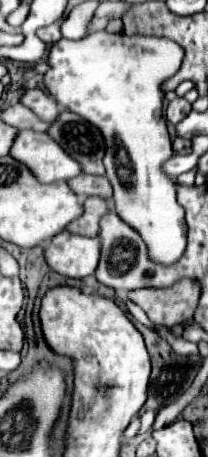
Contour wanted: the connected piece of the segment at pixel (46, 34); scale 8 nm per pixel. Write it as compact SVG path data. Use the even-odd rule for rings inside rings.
M54 23L54 27L46 27L46 29L40 29L40 31L38 31L38 37L40 37L42 41L46 41L48 45L54 45L56 41L60 41L60 39L62 39L62 33L60 33L60 25L62 25L62 23Z

